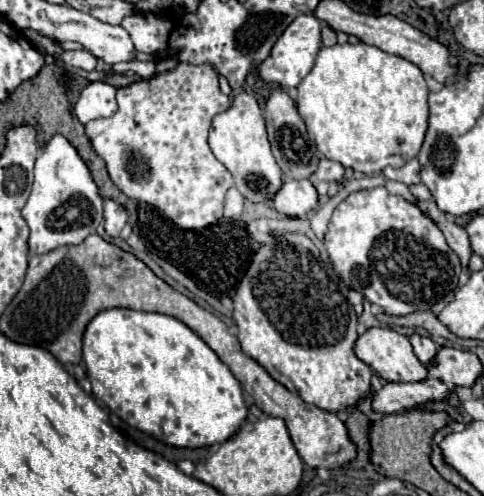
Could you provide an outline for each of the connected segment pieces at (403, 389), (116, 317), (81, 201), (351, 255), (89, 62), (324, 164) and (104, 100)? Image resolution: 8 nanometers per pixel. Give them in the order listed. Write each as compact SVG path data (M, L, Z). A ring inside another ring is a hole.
M428 376L424 382L400 382L386 384L380 392L374 392L372 406L376 412L392 414L402 410L412 410L426 402L446 402L454 388Z
M126 308L104 310L92 318L84 332L84 364L94 396L126 424L176 448L204 448L232 438L248 416L242 386L216 356L216 352L184 322L158 314Z
M56 134L44 150L40 150L34 168L34 186L30 198L22 210L22 218L28 222L30 254L44 254L60 246L82 244L86 236L94 234L102 224L102 204L98 186L76 148L60 134Z
M384 186L360 190L346 202L340 202L330 218L324 244L334 270L342 276L348 288L362 292L368 302L378 304L388 316L430 310L458 286L458 278L462 274L460 260L446 244L440 228L424 212L420 212L416 204L404 200L402 196L392 196Z
M78 50L78 52L62 52L58 56L54 56L56 60L74 66L74 68L82 68L82 70L94 70L96 68L96 58L88 52L88 50Z
M322 158L314 176L316 176L316 180L324 180L324 182L342 182L344 168L338 162Z
M92 82L88 88L82 90L74 106L74 114L82 124L86 124L96 118L112 116L116 108L116 88L104 82Z

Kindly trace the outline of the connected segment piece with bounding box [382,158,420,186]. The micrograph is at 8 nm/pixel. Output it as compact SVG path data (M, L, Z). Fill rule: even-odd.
M410 160L408 164L404 164L402 168L392 168L392 166L386 166L384 172L382 172L388 180L396 180L396 182L402 182L406 186L410 184L418 184L420 182L420 164L418 160Z

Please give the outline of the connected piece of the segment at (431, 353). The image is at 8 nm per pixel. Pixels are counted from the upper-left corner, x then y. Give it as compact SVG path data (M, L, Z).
M414 334L414 336L410 336L410 342L412 342L412 346L414 346L414 354L418 356L418 360L420 360L422 364L434 362L436 352L438 352L438 346L436 346L430 338L420 336L420 334Z

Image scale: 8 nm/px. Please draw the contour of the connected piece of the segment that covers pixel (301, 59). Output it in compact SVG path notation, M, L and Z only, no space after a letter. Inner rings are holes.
M300 14L276 40L268 58L258 66L258 72L270 84L280 84L280 88L296 88L304 80L304 76L312 70L320 46L322 46L320 44L320 22L310 14Z

